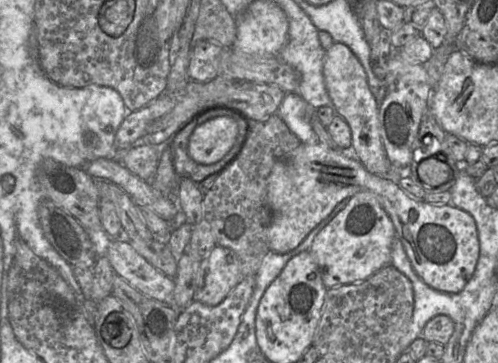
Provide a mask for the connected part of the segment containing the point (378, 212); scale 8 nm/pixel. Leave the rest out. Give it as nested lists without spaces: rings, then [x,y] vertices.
[[[369,192],[351,196],[346,206],[317,234],[310,253],[327,289],[360,283],[391,262],[394,224],[379,201]]]

